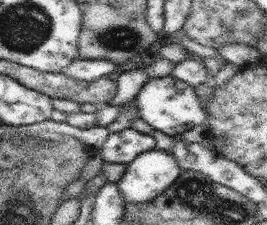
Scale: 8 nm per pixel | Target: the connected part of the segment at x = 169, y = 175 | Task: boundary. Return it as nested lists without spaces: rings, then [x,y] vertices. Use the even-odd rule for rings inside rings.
[[[155,147],[153,150],[141,152],[133,162],[126,165],[117,185],[123,193],[124,201],[135,204],[149,202],[171,186],[181,171],[173,153],[169,154]]]

